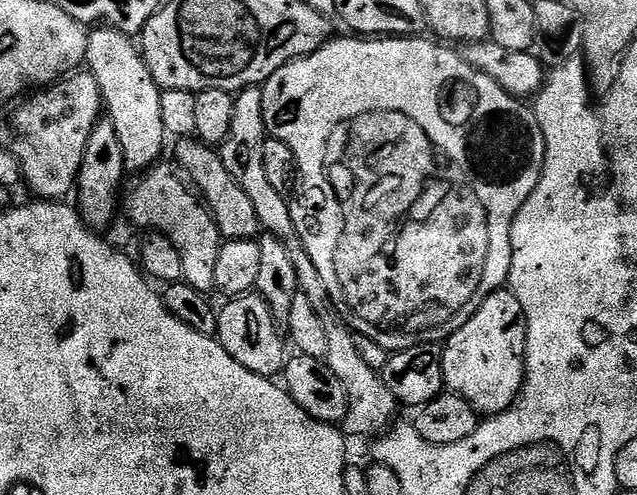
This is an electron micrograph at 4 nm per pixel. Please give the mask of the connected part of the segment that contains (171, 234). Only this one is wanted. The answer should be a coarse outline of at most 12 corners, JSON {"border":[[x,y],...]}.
{"border":[[171,163],[129,192],[138,227],[176,244],[183,283],[211,293],[222,243],[211,208]]}

